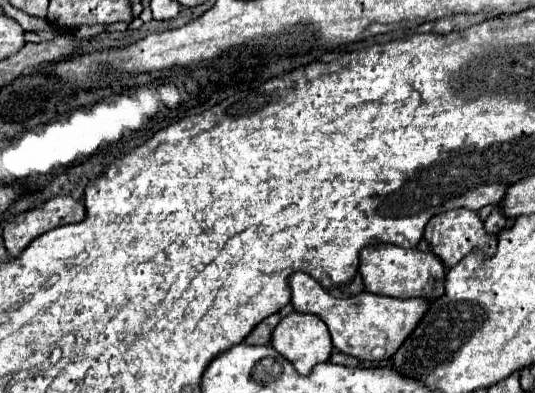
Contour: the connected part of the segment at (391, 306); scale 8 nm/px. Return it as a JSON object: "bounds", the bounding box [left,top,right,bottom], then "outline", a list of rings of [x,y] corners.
{"bounds":[290,272,428,360],"outline":[[[306,272],[292,274],[290,290],[294,310],[318,316],[328,326],[334,348],[358,360],[388,360],[388,356],[392,356],[396,348],[400,348],[402,340],[408,338],[412,328],[416,328],[420,316],[428,308],[428,302],[424,298],[402,300],[368,292],[362,292],[354,298],[334,298]]]}

